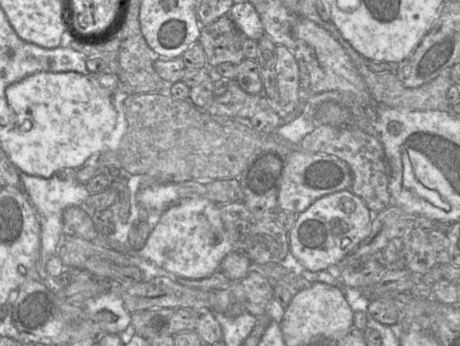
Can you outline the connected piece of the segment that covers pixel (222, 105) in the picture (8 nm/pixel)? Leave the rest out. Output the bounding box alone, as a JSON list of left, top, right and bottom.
[206,81,266,119]

